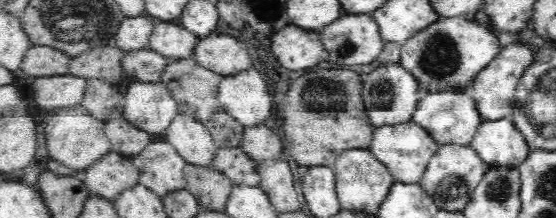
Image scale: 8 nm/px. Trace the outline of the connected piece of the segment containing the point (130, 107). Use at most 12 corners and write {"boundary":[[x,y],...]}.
{"boundary":[[161,81],[127,89],[122,113],[149,133],[168,128],[177,102]]}

